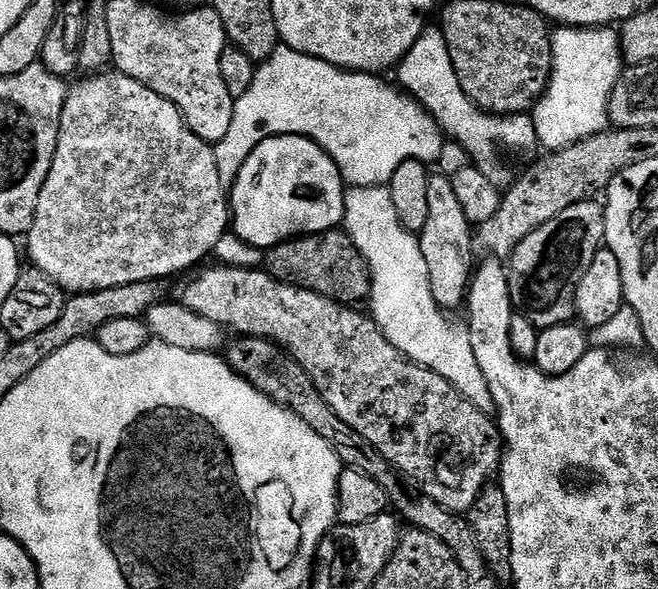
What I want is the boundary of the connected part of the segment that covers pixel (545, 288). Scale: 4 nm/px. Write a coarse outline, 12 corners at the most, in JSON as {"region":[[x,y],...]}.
{"region":[[595,199],[523,239],[508,260],[513,307],[538,329],[576,316],[604,244]]}

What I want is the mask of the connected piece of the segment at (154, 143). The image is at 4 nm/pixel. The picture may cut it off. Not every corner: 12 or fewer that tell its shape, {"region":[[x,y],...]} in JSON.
{"region":[[115,70],[69,87],[27,259],[164,282],[230,228],[215,147]]}

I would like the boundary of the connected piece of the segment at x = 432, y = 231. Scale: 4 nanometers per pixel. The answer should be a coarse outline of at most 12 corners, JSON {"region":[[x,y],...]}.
{"region":[[429,175],[418,237],[434,298],[465,303],[474,228],[447,175]]}

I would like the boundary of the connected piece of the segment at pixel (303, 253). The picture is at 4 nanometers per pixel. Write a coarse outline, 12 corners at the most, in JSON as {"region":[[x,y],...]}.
{"region":[[344,230],[267,249],[275,280],[367,301],[368,264]]}

